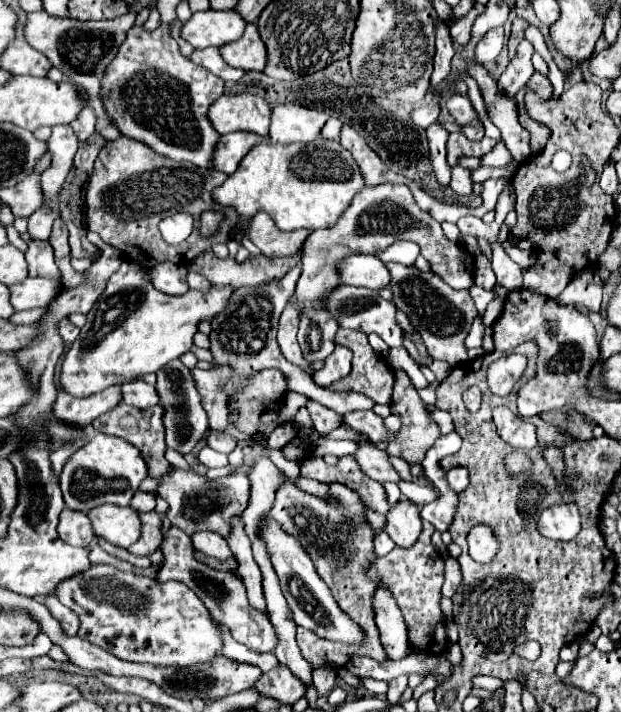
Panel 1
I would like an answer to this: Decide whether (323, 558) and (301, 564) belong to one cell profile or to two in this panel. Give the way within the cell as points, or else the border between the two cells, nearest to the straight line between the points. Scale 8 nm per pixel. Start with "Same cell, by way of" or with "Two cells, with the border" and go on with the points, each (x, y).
Two cells, with the border (287, 533), (296, 536), (302, 542), (302, 546), (309, 554), (311, 561), (313, 561), (319, 577), (331, 588), (335, 601), (337, 601), (342, 610)

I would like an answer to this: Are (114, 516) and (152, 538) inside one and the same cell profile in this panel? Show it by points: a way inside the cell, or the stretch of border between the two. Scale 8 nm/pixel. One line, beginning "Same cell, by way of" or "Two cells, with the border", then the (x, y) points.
Two cells, with the border (128, 549), (142, 535), (142, 519), (140, 514)

